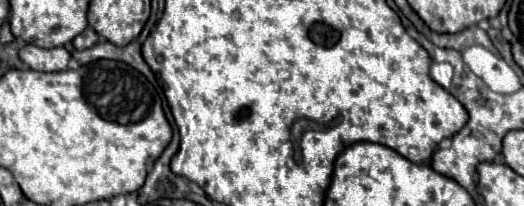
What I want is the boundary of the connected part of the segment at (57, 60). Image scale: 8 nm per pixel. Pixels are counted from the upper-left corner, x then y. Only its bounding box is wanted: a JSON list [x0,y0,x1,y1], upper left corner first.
[20,45,70,71]

